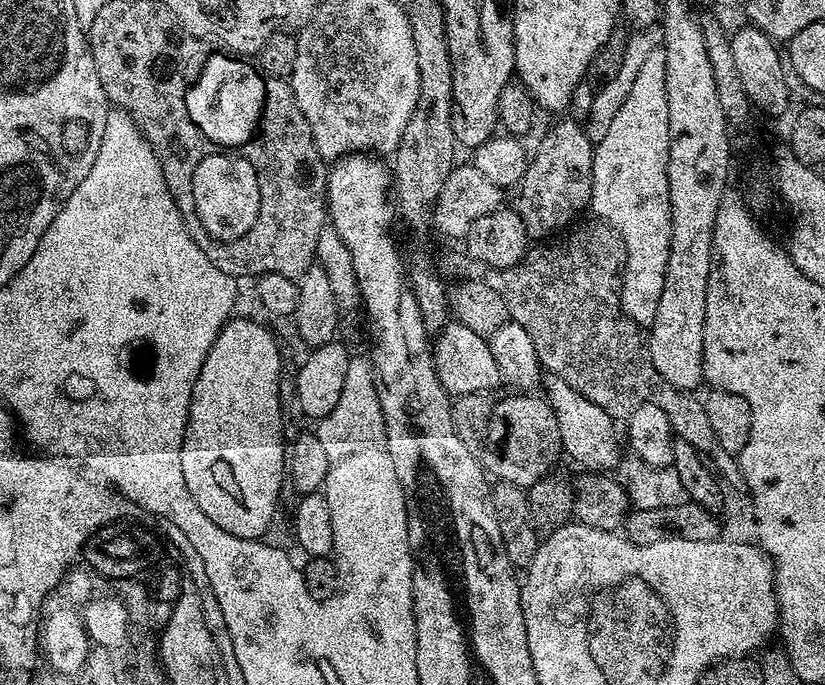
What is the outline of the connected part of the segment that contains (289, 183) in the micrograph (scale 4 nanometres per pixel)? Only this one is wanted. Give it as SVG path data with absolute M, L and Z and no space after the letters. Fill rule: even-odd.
M264 76L264 110L262 134L246 142L238 142L231 151L243 157L254 168L258 178L261 201L258 218L252 231L234 238L234 242L216 240L204 226L196 228L192 220L194 194L191 179L195 168L182 166L182 160L174 158L174 168L162 168L166 186L182 214L182 222L202 246L206 258L226 274L243 278L259 278L266 272L282 274L282 278L299 281L300 276L316 260L316 247L320 232L326 226L326 197L328 195L328 168L318 154L318 146L312 137L310 126L298 110L298 102L292 93L292 85L282 77ZM264 132L264 136L263 136Z

